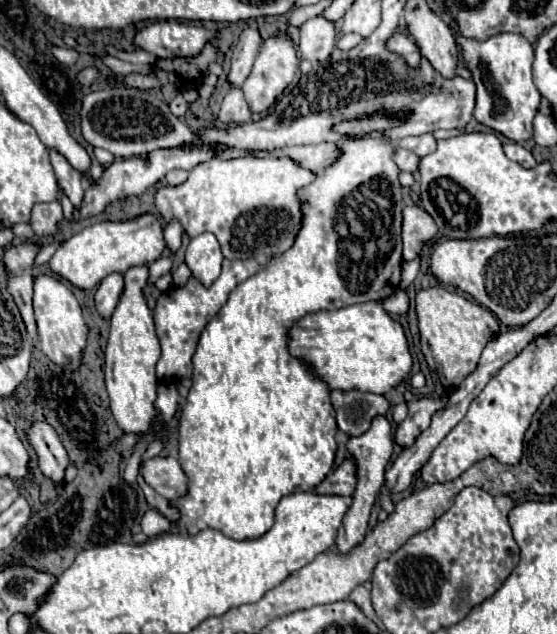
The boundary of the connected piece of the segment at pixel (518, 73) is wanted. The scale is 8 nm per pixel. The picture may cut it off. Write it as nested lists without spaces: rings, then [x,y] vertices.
[[[505,32],[487,38],[485,42],[477,42],[475,38],[465,38],[461,34],[455,36],[457,46],[461,48],[461,60],[471,72],[471,80],[477,86],[477,102],[473,116],[485,124],[487,128],[501,132],[509,140],[521,144],[533,134],[533,116],[537,114],[541,94],[531,78],[533,64],[533,46],[521,34]]]

